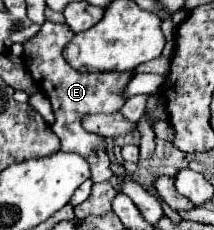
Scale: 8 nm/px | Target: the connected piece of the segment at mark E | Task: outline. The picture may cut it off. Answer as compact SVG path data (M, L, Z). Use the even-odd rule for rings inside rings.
M44 22L38 34L34 34L30 40L26 40L22 60L26 64L28 74L32 80L40 86L40 90L48 96L52 102L56 122L52 124L52 130L56 130L56 136L62 142L62 152L74 152L88 160L90 172L92 172L92 182L102 182L110 180L114 174L110 170L110 160L104 150L104 138L96 136L92 132L86 132L80 126L82 114L98 114L98 112L118 112L124 104L122 98L122 88L128 84L132 72L106 72L106 74L88 74L88 72L78 72L72 66L68 66L62 58L62 48L66 42L74 36L74 32L66 24L54 24L54 22Z

